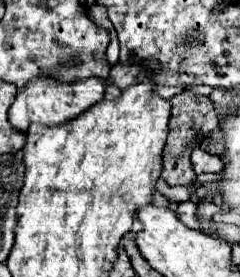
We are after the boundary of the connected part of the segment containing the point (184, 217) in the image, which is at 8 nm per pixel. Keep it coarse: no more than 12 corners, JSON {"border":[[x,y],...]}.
{"border":[[179,203],[177,217],[189,229],[199,229],[197,205]]}

